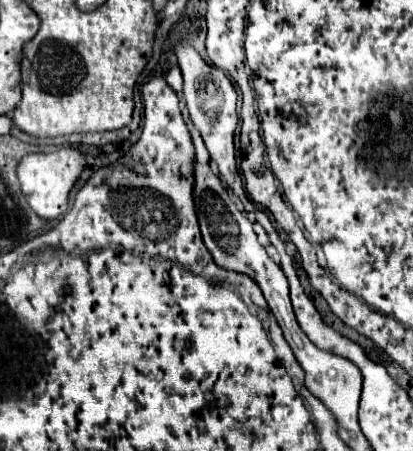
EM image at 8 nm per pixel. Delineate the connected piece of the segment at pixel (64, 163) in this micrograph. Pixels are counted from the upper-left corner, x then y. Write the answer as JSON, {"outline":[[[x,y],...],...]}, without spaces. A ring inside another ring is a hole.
{"outline":[[[58,149],[54,153],[32,153],[20,159],[18,163],[18,181],[22,187],[22,195],[30,201],[32,211],[42,219],[56,219],[68,207],[68,193],[80,177],[86,161],[76,149]]]}

